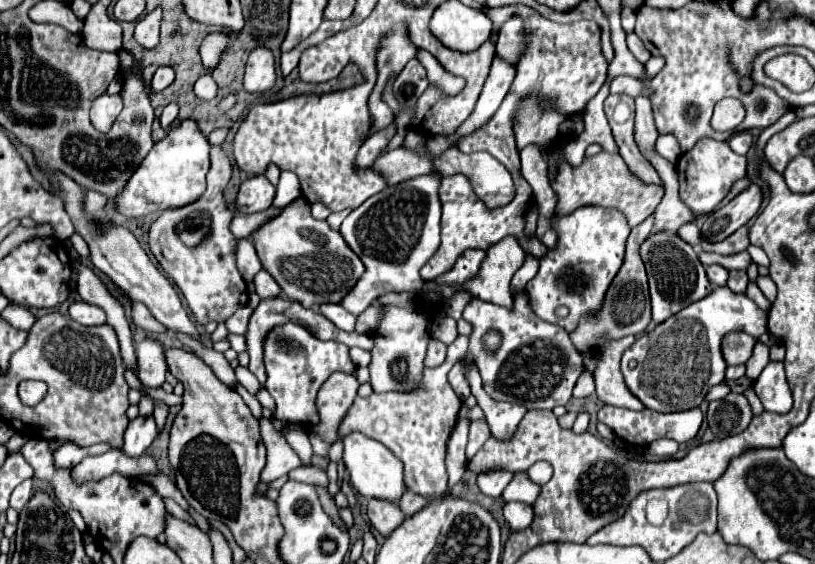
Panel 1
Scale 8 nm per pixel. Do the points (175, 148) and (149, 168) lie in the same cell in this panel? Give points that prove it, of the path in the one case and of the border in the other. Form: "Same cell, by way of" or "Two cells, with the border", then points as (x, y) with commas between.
Same cell, by way of (162, 158)

